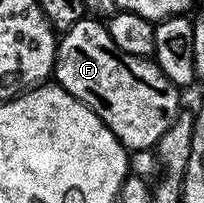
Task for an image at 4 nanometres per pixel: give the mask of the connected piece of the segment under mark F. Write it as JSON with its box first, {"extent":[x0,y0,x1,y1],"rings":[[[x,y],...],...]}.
{"extent":[55,16,181,151],"rings":[[[85,16],[79,18],[69,30],[59,35],[56,48],[55,81],[66,92],[70,92],[82,104],[92,109],[101,120],[118,136],[118,140],[129,151],[148,150],[159,143],[160,138],[169,133],[180,114],[181,91],[162,72],[152,58],[130,56],[130,52],[122,52],[118,44],[110,36],[107,25],[95,17]]]}

